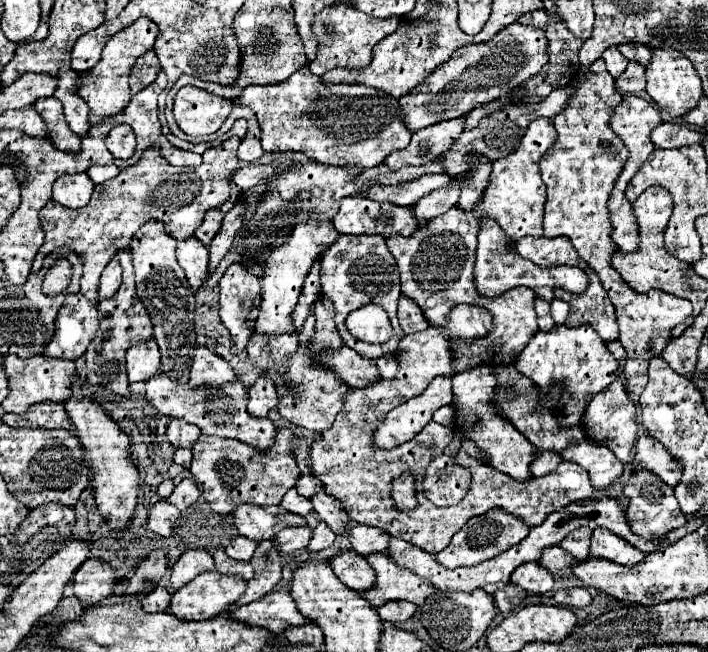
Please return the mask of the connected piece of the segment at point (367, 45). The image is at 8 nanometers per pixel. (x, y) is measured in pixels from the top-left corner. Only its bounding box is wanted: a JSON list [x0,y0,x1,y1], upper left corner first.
[308,1,400,75]

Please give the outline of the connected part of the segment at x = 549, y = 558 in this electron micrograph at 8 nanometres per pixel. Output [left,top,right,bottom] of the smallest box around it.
[539,545,578,575]

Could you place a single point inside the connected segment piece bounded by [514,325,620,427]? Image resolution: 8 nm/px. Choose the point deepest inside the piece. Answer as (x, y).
(576, 354)

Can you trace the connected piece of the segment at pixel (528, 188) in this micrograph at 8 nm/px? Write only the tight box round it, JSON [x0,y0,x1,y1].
[478,117,556,237]

